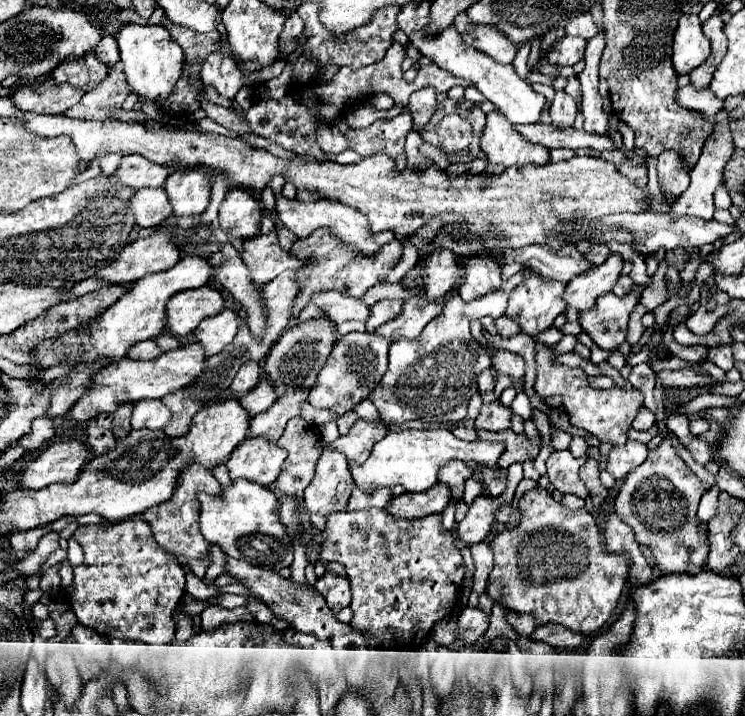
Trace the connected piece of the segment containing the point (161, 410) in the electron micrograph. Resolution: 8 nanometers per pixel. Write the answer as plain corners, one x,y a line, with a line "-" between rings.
140,400
134,404
132,410
132,428
150,428
150,430
162,430
170,422
172,414
160,400

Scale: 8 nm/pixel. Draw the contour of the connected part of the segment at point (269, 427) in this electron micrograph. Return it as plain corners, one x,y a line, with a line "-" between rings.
294,390
294,392
278,398
278,402
274,402
274,406
270,410
266,410
250,420
248,438
264,438
264,440
276,444
278,438
282,436
286,422
294,416
300,416
300,404
306,398
308,398
308,390

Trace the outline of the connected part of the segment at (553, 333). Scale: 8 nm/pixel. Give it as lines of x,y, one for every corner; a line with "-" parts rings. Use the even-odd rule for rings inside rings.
554,326
546,329
544,332
536,334
533,338
536,342
541,342
546,345
558,343
563,337
563,334

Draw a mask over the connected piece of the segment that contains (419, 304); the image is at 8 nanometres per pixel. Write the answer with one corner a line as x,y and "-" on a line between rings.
418,296
410,298
404,302
404,310
398,318
394,318
392,322
382,324
378,330
374,330
380,336
390,338
392,342
396,342
398,338
418,338
422,328
436,318
442,312
442,304
438,300
434,302
424,302

